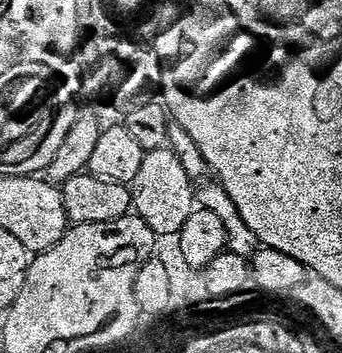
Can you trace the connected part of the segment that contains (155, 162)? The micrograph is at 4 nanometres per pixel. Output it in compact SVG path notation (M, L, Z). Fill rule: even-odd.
M168 149L150 151L143 161L143 169L139 169L139 177L131 184L133 193L133 211L137 218L142 219L157 234L180 236L183 225L195 210L195 183L187 177L183 164L175 153Z

